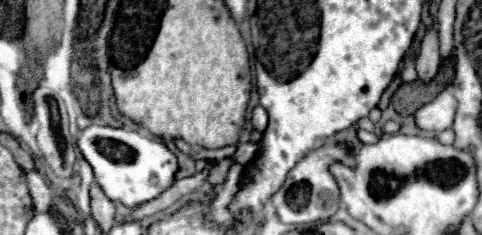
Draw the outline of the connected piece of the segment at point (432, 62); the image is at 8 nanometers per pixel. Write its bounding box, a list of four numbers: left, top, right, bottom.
[415,30,441,84]

